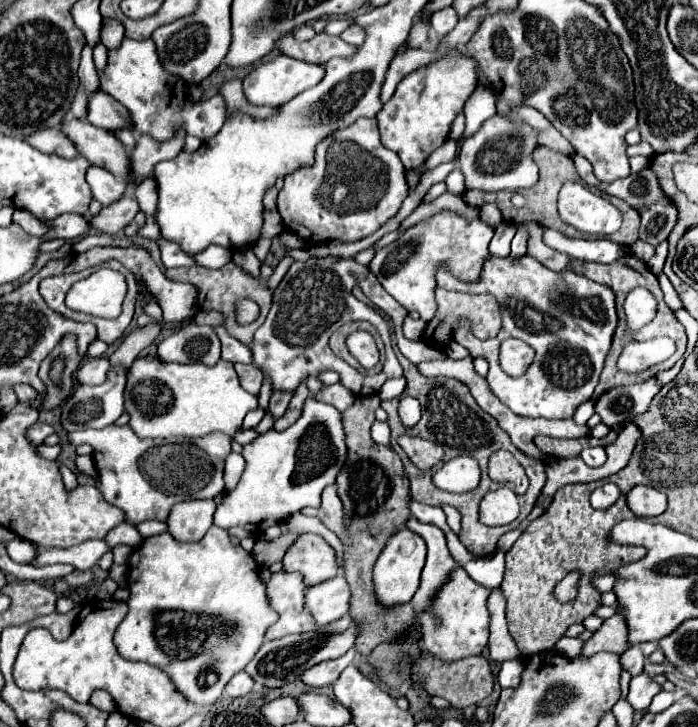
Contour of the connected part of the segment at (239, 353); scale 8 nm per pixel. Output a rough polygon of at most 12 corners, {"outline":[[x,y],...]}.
{"outline":[[216,326],[222,342],[222,360],[252,363],[252,351]]}

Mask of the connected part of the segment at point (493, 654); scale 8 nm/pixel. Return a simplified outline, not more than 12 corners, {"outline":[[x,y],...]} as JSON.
{"outline":[[500,587],[490,594],[490,658],[520,656],[506,628],[506,601]]}

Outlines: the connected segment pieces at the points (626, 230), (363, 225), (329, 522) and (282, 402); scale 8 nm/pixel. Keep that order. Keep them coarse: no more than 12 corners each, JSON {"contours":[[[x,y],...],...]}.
{"contours":[[[608,194],[622,212],[624,222],[620,230],[612,234],[616,244],[630,246],[638,238],[640,216],[634,208],[626,206]],[[376,118],[320,140],[278,212],[308,244],[354,242],[408,196]],[[336,486],[322,492],[318,508],[304,508],[316,516],[340,542],[348,542],[346,518]],[[272,392],[268,410],[274,420],[286,412],[290,392]]]}

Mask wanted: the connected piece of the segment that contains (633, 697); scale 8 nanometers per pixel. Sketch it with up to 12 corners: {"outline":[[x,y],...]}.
{"outline":[[638,674],[630,682],[628,702],[634,710],[650,706],[660,686]]}

